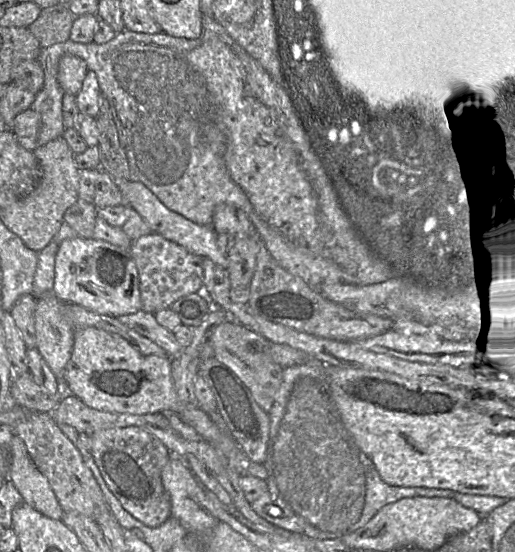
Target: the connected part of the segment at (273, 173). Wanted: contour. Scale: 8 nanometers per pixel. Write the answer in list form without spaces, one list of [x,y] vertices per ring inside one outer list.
[[[202,16],[202,34],[197,39],[177,38],[163,32],[145,34],[124,30],[117,33],[112,40],[105,44],[99,45],[94,42],[80,44],[68,40],[42,48],[37,61],[44,71],[44,86],[35,95],[30,107],[31,110],[37,111],[41,116],[38,145],[63,137],[66,129],[62,110],[65,92],[57,80],[59,61],[65,55],[74,55],[83,59],[87,64],[88,70],[96,74],[101,93],[109,101],[113,121],[119,134],[119,141],[129,163],[131,180],[141,182],[171,211],[196,224],[212,226],[213,214],[218,205],[225,203],[241,209],[247,214],[260,235],[266,250],[279,266],[287,272],[300,277],[312,290],[319,293],[321,293],[322,284],[344,283],[364,286],[381,283],[397,276],[392,267],[380,258],[360,237],[343,210],[332,183],[310,147],[302,122],[292,106],[284,85],[277,83],[261,64],[239,46],[212,17]]]

